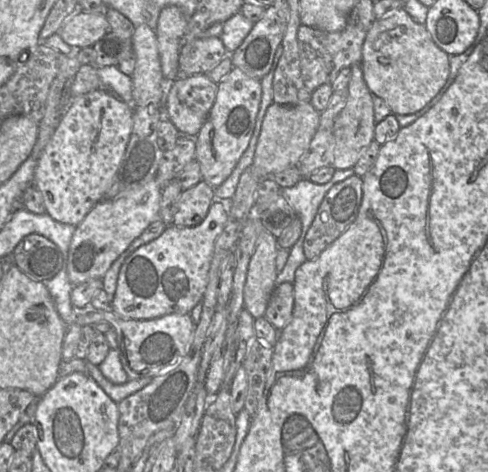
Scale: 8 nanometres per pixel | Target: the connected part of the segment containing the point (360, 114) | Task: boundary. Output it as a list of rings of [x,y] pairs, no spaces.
[[[355,64],[351,67],[346,105],[335,119],[333,127],[335,149],[331,166],[336,169],[353,169],[362,151],[374,141],[375,126],[373,94],[364,80],[360,64]]]

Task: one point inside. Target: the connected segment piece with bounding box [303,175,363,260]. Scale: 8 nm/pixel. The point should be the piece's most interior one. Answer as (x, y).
(340, 206)

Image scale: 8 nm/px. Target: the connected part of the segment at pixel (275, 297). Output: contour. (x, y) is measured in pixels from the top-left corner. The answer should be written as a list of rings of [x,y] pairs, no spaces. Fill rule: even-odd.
[[[279,283],[274,288],[264,318],[278,331],[289,323],[294,310],[294,287],[292,283]]]

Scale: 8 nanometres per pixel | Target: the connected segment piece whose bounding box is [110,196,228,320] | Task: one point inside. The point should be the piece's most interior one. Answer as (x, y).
(169, 275)

